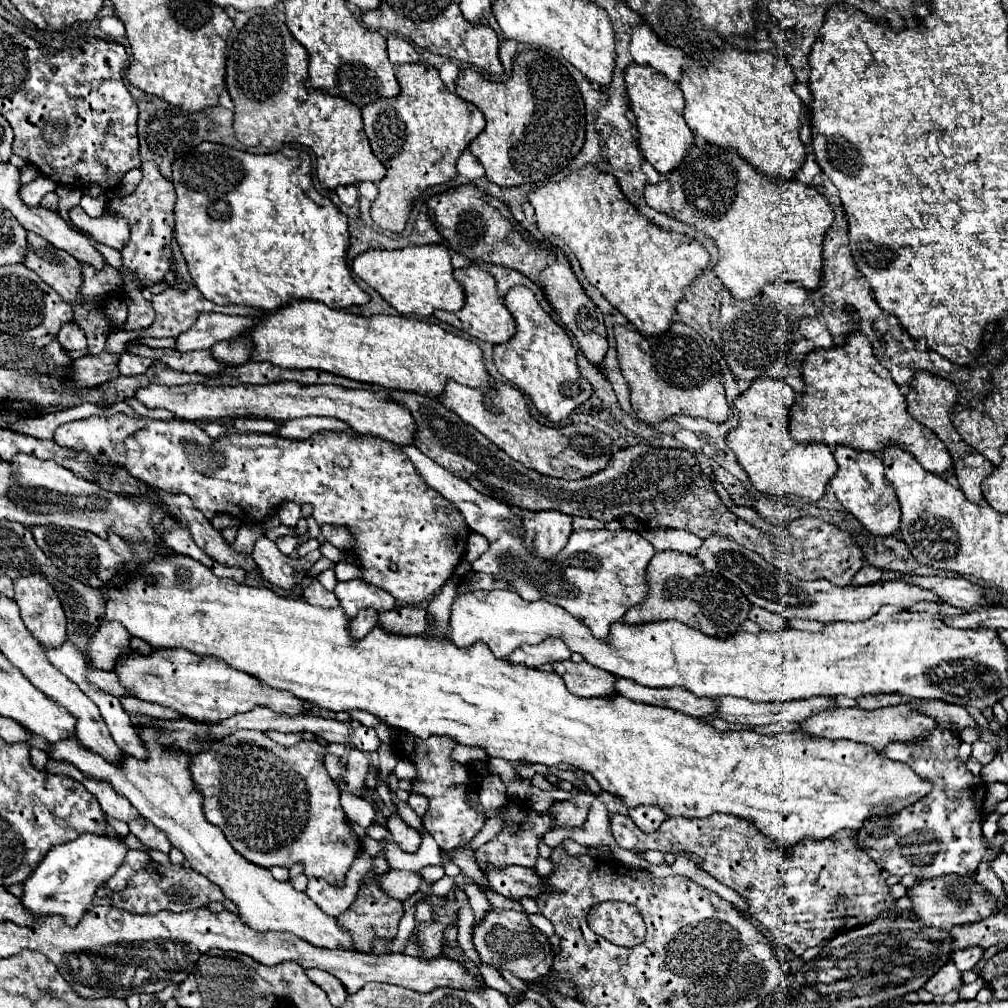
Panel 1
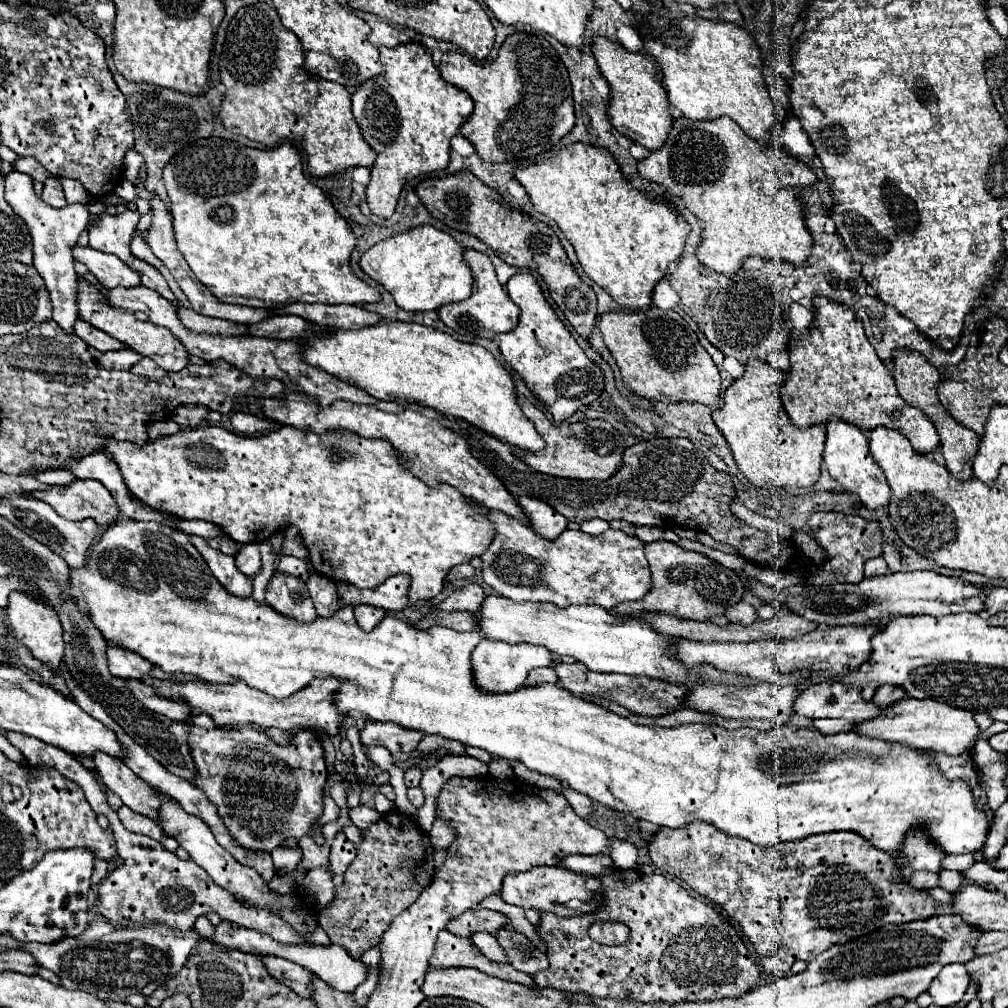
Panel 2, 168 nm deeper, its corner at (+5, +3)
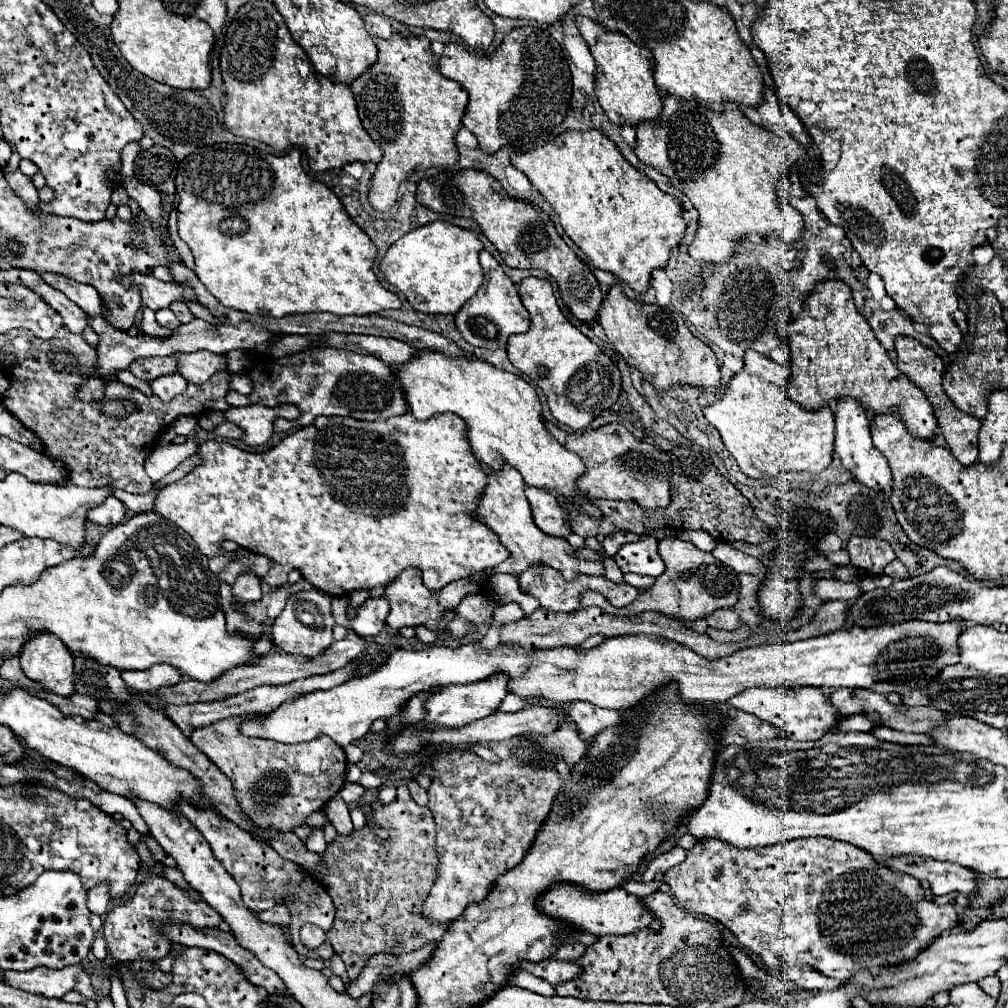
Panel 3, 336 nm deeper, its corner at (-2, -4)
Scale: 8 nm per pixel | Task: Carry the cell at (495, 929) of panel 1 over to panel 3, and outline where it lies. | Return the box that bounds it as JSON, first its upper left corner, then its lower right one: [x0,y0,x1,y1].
[521,958,581,986]

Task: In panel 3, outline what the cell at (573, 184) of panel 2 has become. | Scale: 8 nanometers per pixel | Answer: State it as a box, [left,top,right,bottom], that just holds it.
[511,130,687,294]

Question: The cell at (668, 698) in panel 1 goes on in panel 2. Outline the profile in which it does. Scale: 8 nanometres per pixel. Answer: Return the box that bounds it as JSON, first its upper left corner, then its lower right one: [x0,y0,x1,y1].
[684,683,800,725]

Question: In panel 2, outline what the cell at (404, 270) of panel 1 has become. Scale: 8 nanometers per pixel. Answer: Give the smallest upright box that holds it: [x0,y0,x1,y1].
[360,225,472,311]

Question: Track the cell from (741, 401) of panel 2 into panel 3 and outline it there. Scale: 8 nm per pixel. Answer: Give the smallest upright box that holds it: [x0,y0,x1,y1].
[703,350,835,478]

